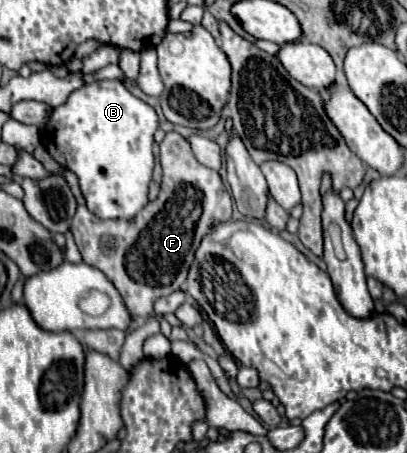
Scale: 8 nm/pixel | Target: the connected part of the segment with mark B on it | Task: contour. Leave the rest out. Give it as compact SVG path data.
M97 81L83 85L79 91L71 93L71 99L63 107L55 107L51 111L49 121L41 129L41 141L61 167L79 177L79 185L91 213L99 219L133 219L147 203L147 185L152 181L155 166L154 134L158 128L155 109L131 95L123 83Z

